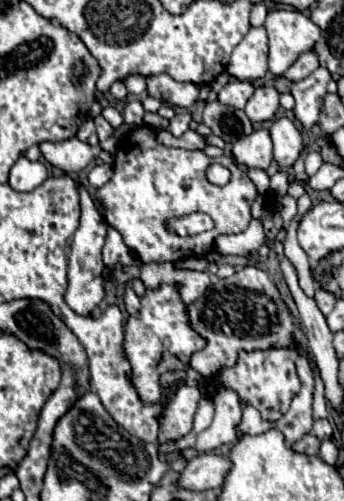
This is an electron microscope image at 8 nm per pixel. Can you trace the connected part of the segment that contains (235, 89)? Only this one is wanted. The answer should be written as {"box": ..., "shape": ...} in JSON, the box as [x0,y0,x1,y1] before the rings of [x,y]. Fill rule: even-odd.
{"box":[218,79,254,109],"shape":[[[234,79],[218,93],[218,101],[222,105],[228,105],[228,107],[234,107],[234,109],[242,109],[252,93],[254,93],[254,87],[248,81]]]}

